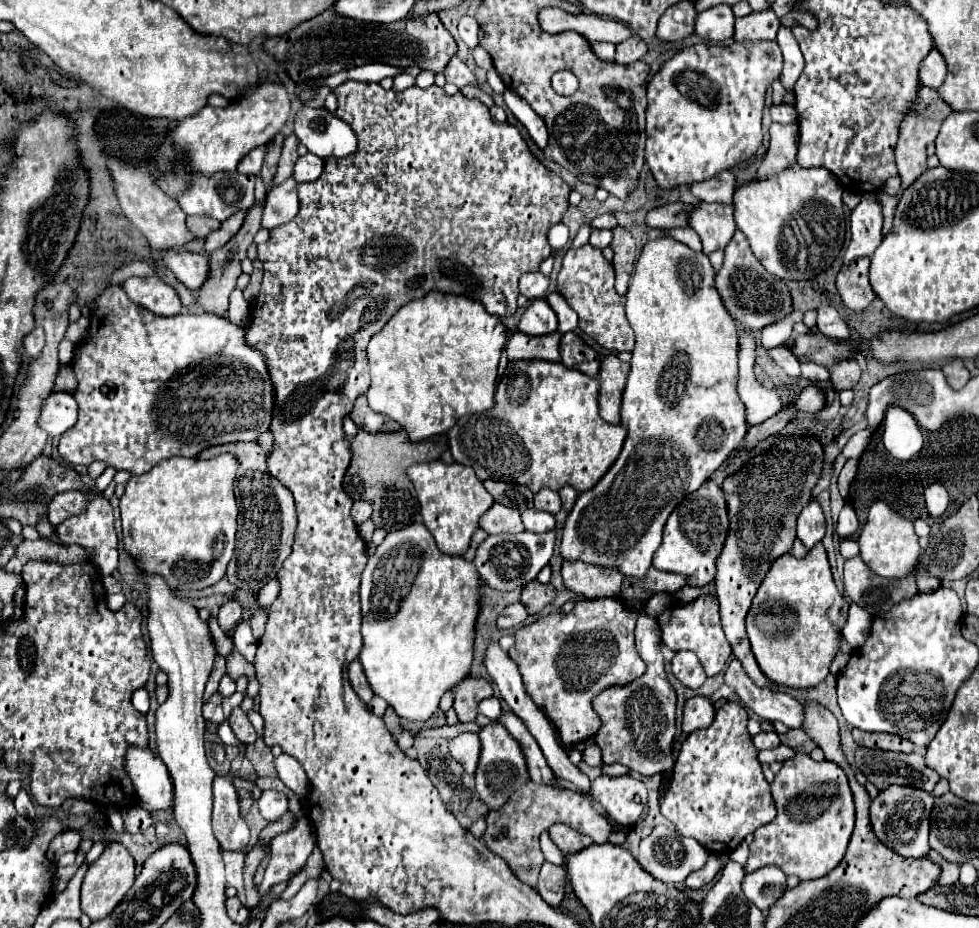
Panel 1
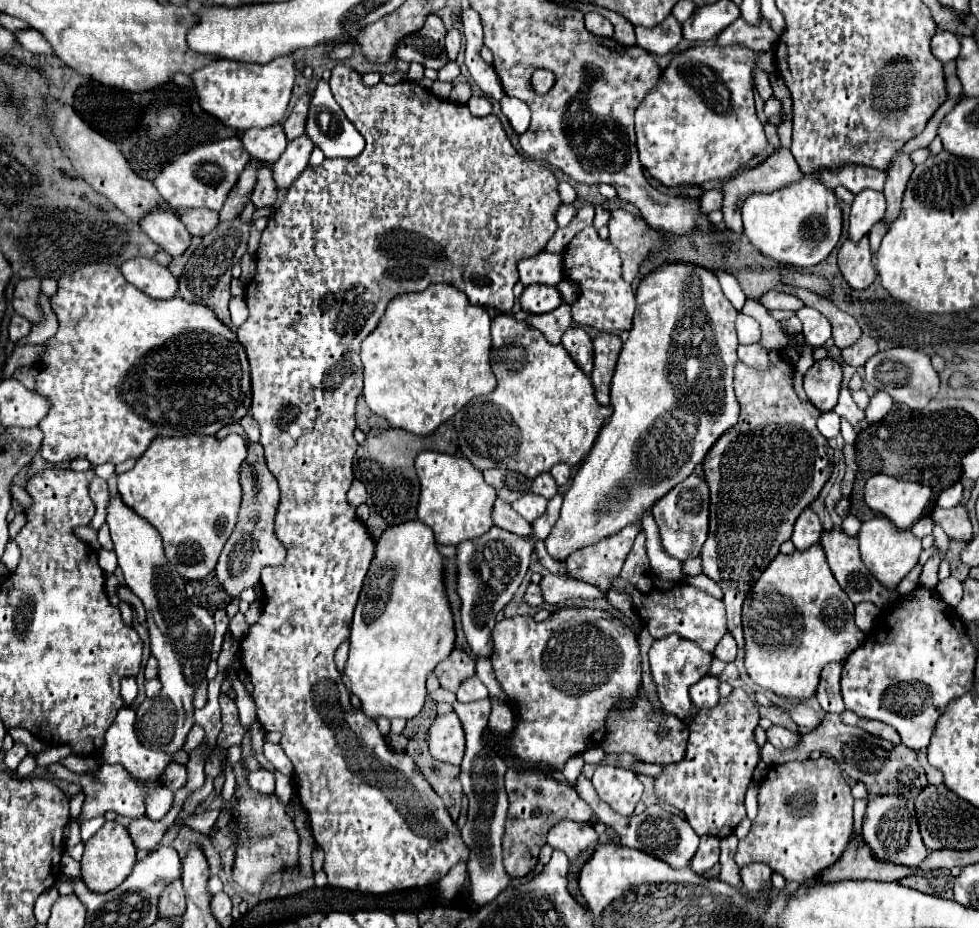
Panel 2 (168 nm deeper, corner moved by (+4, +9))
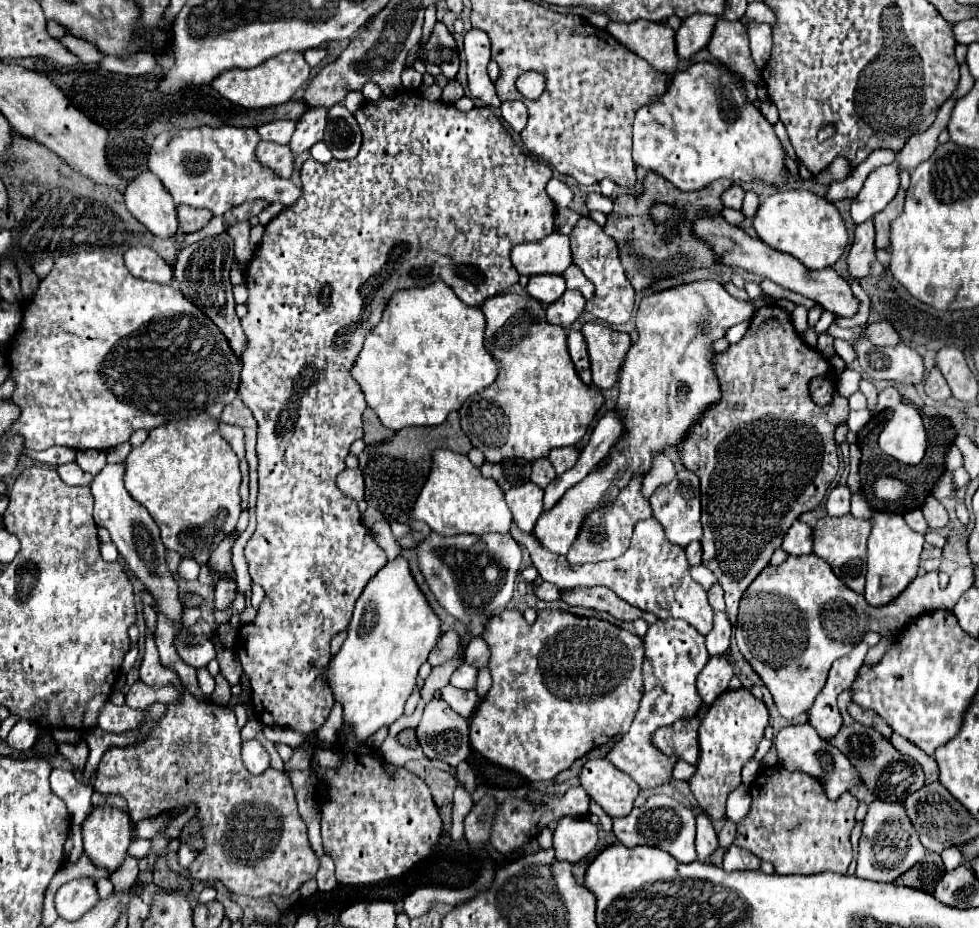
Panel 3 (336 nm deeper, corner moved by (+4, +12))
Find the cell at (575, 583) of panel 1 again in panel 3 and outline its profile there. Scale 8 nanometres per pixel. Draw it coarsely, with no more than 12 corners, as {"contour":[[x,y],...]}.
{"contour":[[634,478],[610,510],[582,526],[570,564],[626,552],[634,526],[652,516]]}

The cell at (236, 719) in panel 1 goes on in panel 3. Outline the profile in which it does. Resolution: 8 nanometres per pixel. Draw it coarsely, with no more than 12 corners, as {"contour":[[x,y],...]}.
{"contour":[[222,674],[216,676],[212,702],[226,706],[232,698],[230,684]]}

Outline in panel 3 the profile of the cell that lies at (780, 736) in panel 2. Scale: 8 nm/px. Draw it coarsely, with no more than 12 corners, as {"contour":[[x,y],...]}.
{"contour":[[810,724],[776,734],[778,762],[838,798],[860,782],[850,760]]}

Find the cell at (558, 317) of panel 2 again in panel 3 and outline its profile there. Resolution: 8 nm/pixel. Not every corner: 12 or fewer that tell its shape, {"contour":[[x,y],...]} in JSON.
{"contour":[[566,290],[546,310],[552,326],[570,328],[584,312],[584,296]]}

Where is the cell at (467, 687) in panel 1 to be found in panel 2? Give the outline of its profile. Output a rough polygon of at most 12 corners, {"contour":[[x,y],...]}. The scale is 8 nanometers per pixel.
{"contour":[[456,647],[436,665],[444,689],[456,691],[476,673],[476,661]]}

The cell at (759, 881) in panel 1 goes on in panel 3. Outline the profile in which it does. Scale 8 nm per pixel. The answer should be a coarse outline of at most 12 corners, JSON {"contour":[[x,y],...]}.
{"contour":[[732,846],[724,854],[726,872],[760,870],[760,860]]}

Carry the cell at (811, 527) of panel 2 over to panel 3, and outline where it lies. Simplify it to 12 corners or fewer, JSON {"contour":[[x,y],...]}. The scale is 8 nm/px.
{"contour":[[798,520],[784,534],[792,556],[812,552],[812,528]]}

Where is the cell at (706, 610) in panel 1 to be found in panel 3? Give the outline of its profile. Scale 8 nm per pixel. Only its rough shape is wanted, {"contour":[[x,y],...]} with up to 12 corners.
{"contour":[[656,518],[620,558],[574,566],[512,524],[532,564],[560,590],[606,586],[658,618],[714,626],[684,548]]}

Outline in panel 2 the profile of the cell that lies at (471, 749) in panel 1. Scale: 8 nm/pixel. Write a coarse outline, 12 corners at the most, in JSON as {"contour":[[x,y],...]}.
{"contour":[[454,711],[436,715],[428,749],[438,761],[460,765],[464,731]]}

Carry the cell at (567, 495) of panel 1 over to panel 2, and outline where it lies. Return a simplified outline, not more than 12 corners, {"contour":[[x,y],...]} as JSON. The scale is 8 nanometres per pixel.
{"contour":[[566,463],[554,465],[550,473],[560,487],[570,479]]}

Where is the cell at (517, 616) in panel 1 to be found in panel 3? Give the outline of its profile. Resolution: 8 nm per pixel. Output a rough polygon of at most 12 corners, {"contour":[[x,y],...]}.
{"contour":[[550,582],[532,584],[536,598],[552,602],[560,598],[560,590]]}

